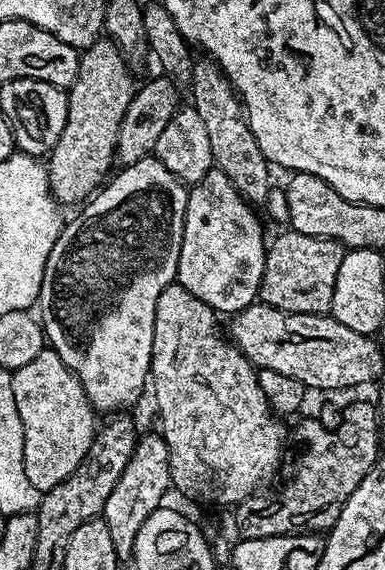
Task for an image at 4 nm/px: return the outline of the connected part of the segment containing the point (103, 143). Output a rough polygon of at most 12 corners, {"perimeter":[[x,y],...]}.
{"perimeter":[[111,40],[80,55],[46,158],[61,207],[113,173],[138,89]]}

